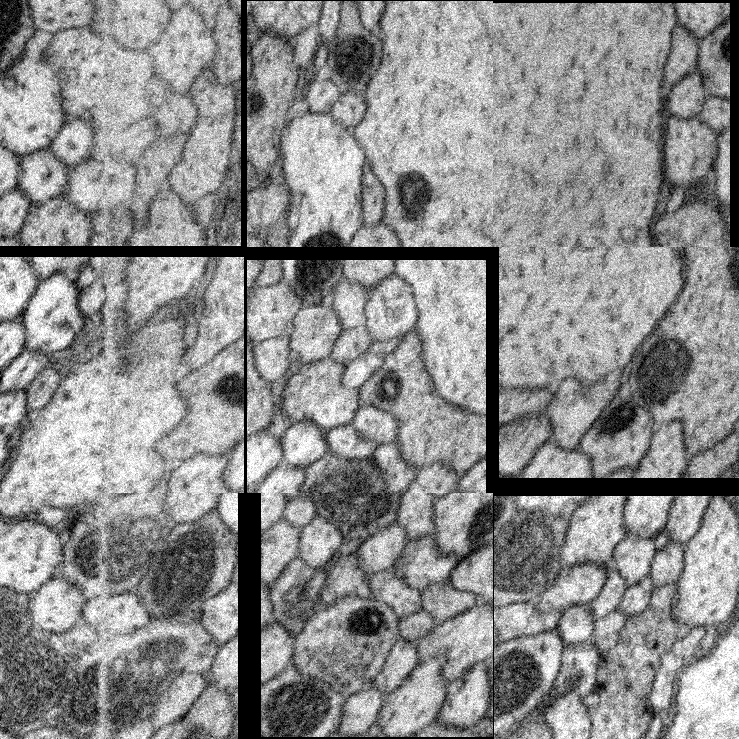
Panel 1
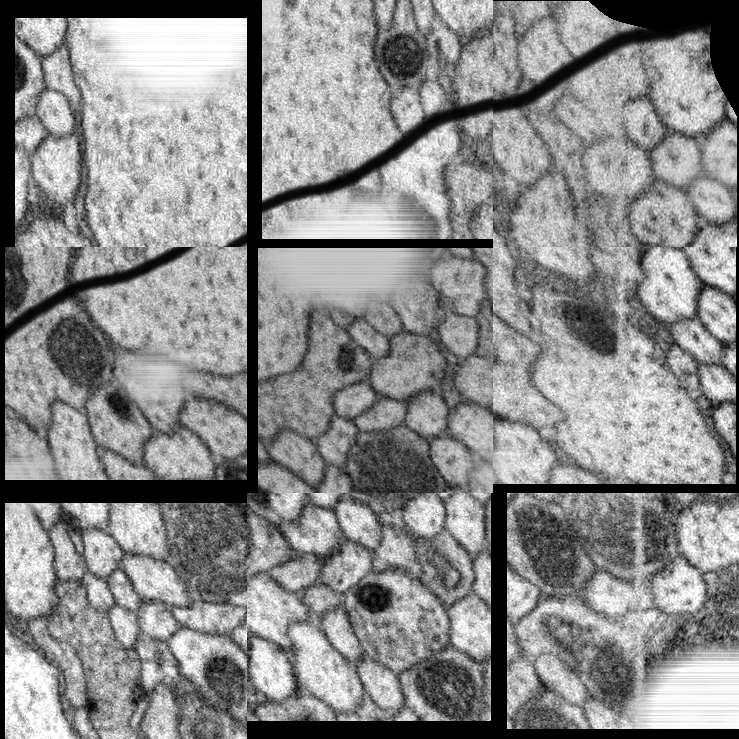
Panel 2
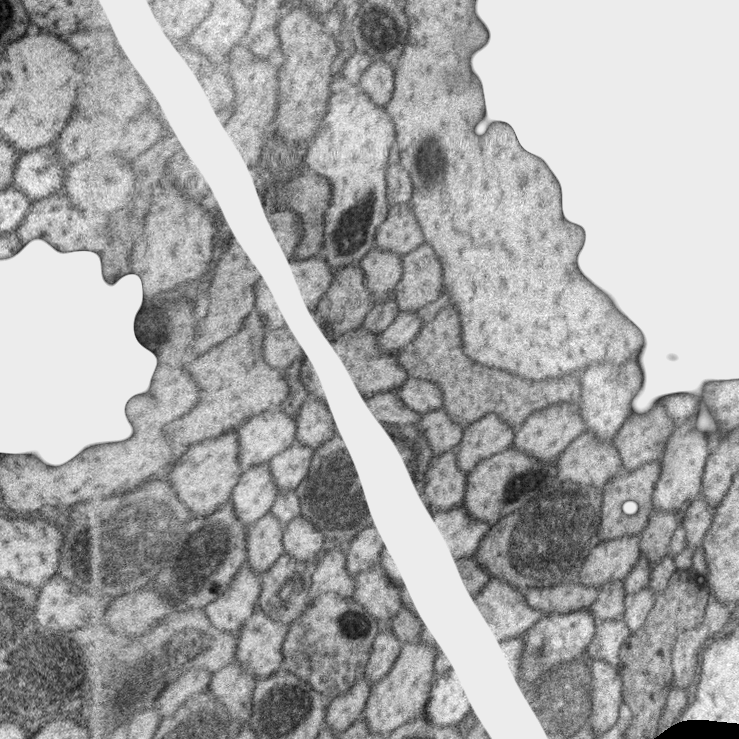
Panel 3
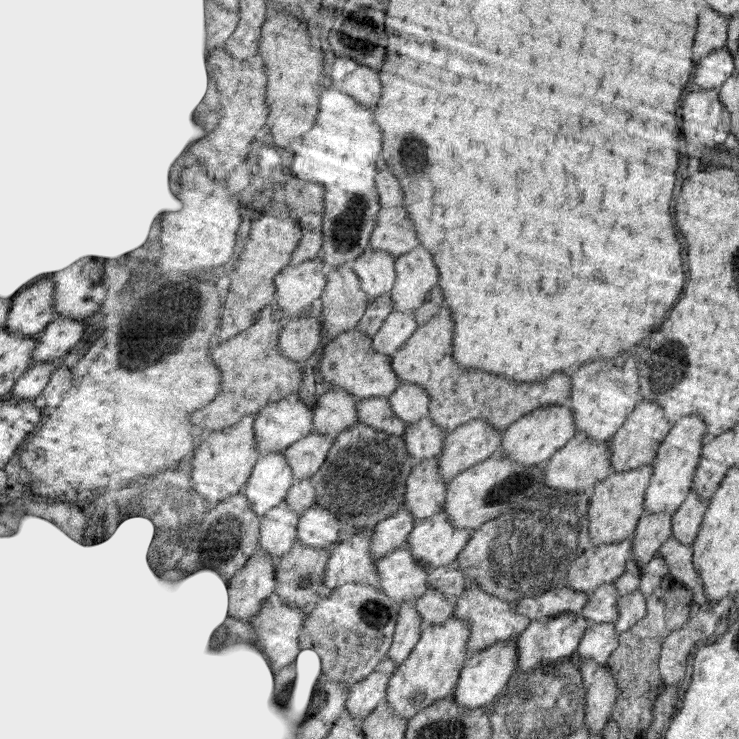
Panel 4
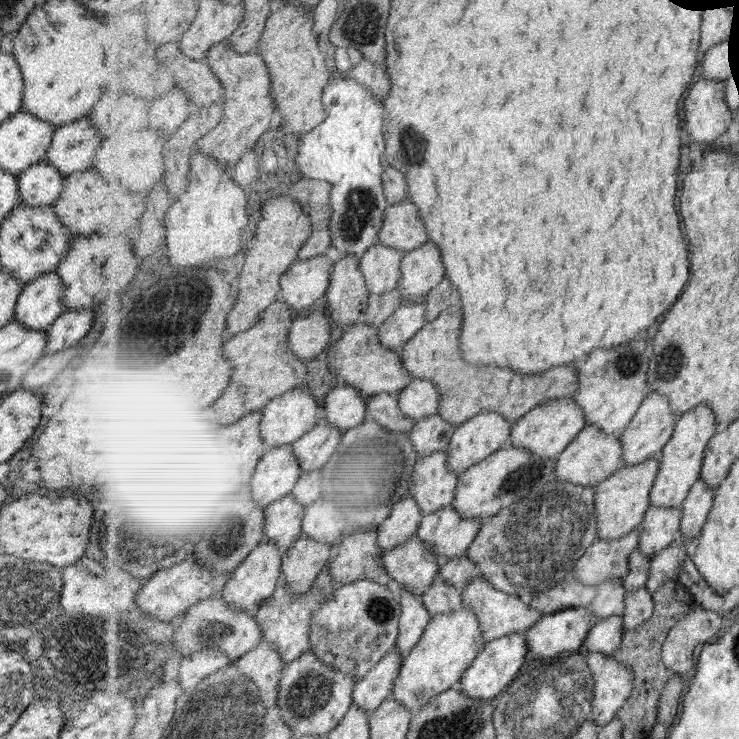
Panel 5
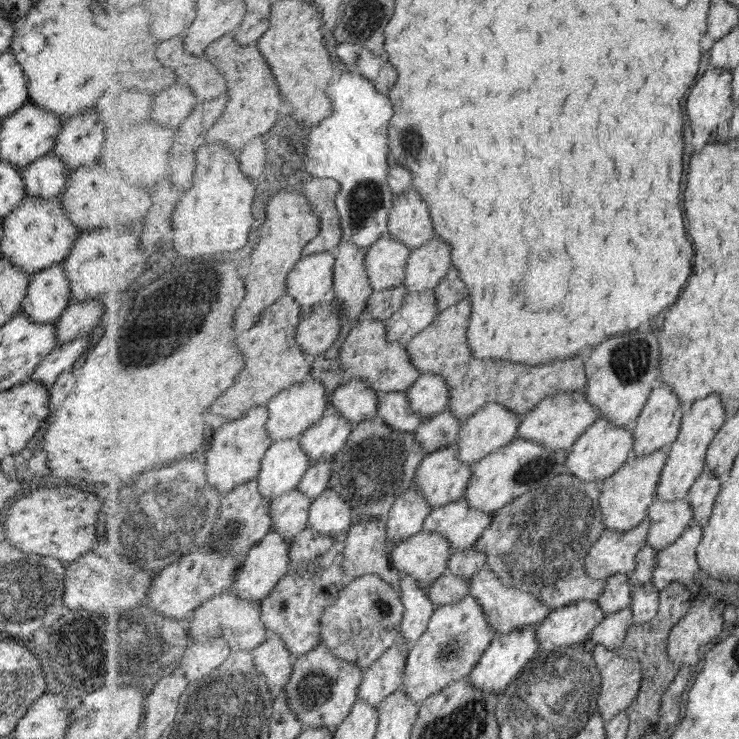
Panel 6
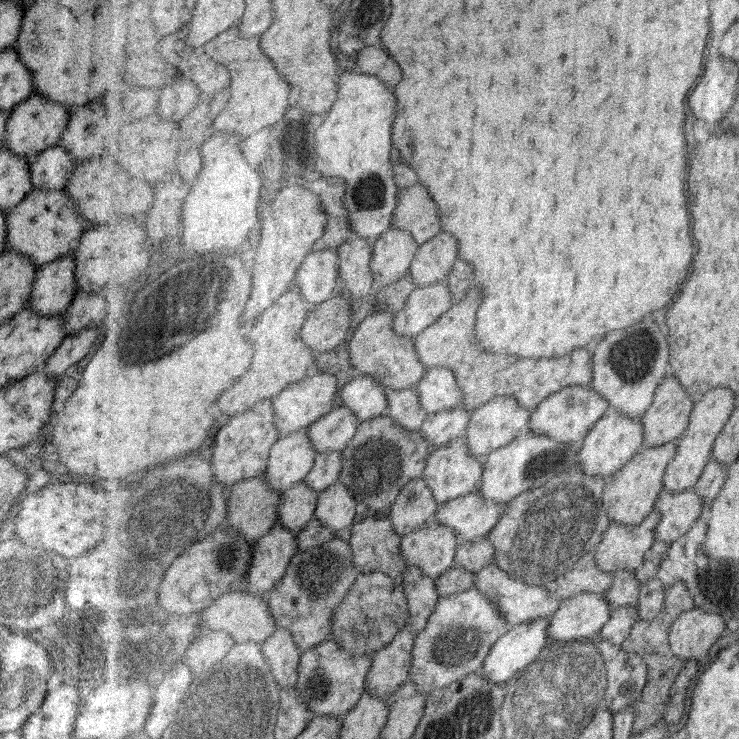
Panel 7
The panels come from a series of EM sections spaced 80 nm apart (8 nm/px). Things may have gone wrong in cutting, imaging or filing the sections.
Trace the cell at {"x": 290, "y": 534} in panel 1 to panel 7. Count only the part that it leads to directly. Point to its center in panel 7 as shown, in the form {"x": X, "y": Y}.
{"x": 297, "y": 506}

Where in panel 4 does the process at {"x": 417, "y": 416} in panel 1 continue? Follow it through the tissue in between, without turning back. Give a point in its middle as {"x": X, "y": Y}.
{"x": 458, "y": 395}

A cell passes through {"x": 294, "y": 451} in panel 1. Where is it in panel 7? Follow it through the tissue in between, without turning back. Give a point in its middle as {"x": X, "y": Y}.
{"x": 365, "y": 395}

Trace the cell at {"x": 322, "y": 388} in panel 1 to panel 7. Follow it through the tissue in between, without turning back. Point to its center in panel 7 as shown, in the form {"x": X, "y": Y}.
{"x": 377, "y": 350}

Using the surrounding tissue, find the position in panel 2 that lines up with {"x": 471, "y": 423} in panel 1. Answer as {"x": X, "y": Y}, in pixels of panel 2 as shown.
{"x": 267, "y": 401}

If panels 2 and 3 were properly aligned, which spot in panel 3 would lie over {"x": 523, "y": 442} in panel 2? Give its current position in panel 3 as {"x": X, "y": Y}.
{"x": 197, "y": 464}

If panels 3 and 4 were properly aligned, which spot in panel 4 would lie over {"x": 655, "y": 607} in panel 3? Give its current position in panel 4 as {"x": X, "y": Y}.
{"x": 640, "y": 615}

